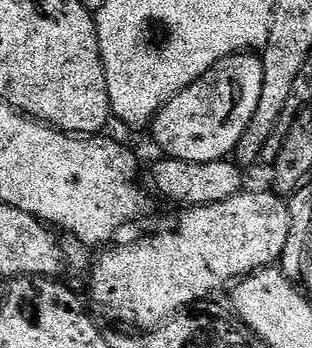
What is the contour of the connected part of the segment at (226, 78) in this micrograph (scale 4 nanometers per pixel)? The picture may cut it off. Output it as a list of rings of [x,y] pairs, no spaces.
[[[240,52],[221,58],[199,80],[157,113],[151,123],[153,138],[162,155],[188,162],[219,162],[237,149],[255,110],[263,89],[263,64],[253,52]]]

